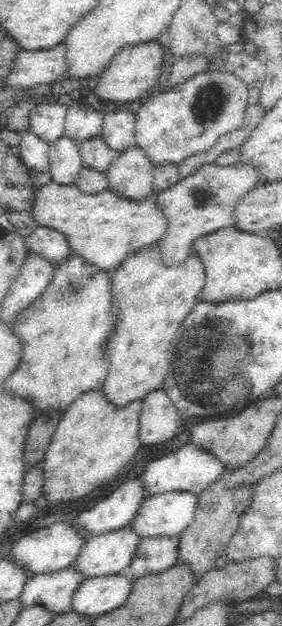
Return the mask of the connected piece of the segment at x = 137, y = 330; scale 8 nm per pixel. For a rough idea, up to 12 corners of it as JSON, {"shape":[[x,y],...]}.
{"shape":[[156,243],[110,272],[104,338],[114,409],[164,385],[202,261]]}

